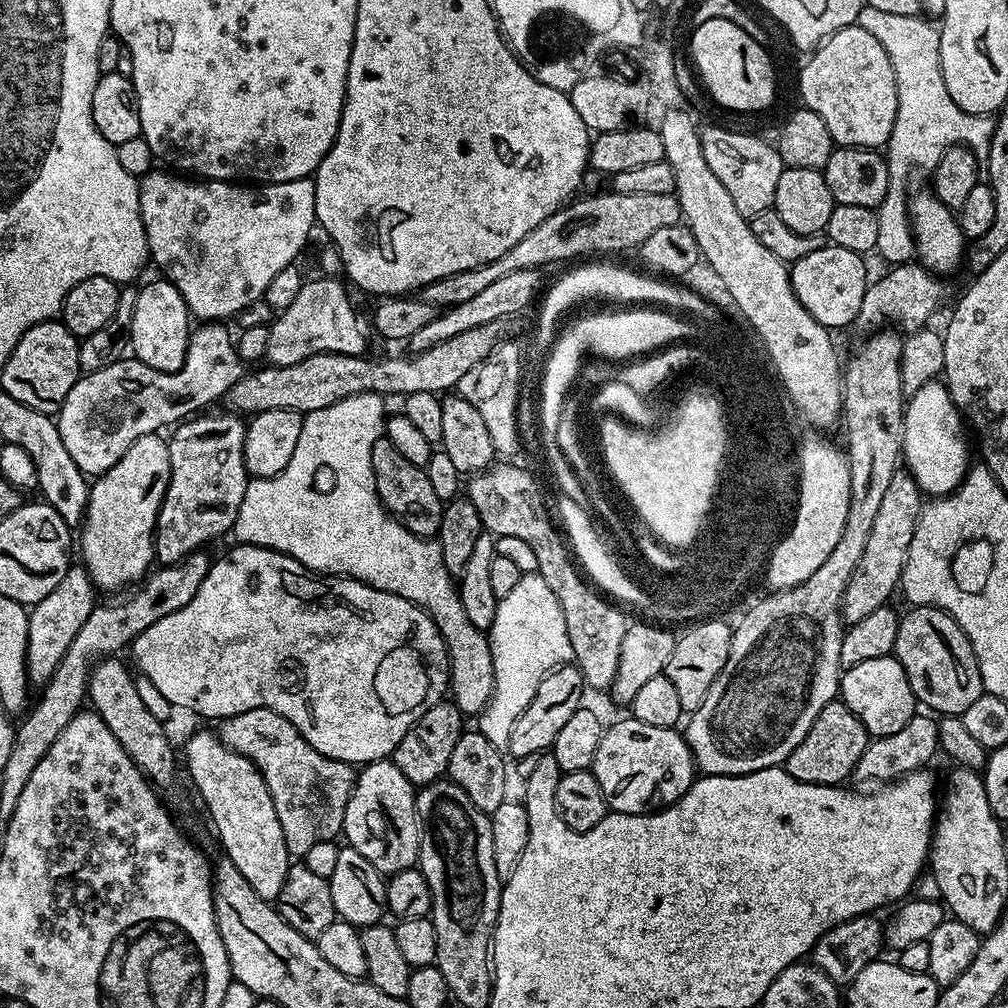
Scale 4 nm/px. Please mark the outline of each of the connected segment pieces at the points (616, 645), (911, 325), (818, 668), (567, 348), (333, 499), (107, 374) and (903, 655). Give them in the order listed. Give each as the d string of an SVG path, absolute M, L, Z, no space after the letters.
M499 462L493 463L485 468L483 472L475 473L469 479L472 480L469 484L467 481L466 498L472 503L474 510L478 510L481 525L491 532L493 537L509 536L510 538L522 538L522 542L526 542L534 549L534 555L538 557L538 566L540 567L539 575L544 577L546 586L550 586L550 590L554 590L554 598L558 598L558 602L564 611L566 630L570 634L570 646L572 647L574 663L580 669L581 674L583 674L585 685L589 689L611 689L614 678L618 674L618 658L622 654L622 638L626 634L629 621L627 619L624 620L623 614L614 605L607 604L607 602L612 602L605 599L599 591L593 590L594 592L591 592L584 585L584 582L586 583L585 577L578 571L577 565L574 563L561 533L556 533L556 530L558 531L557 525L552 525L552 520L548 517L548 508L544 505L544 492L540 489L539 482L526 469L512 464L516 462L500 463L504 464L499 464Z
M919 262L898 264L887 271L881 280L873 279L869 283L854 321L855 327L860 327L864 334L879 329L883 320L897 320L905 333L925 327L931 321L928 319L935 314L936 307L944 300L944 284L940 281L943 279Z
M876 330L865 335L856 353L849 360L847 357L842 372L842 425L848 435L846 455L850 470L850 506L846 510L846 526L842 530L842 538L838 538L838 546L834 546L830 558L826 558L826 562L822 562L822 566L806 578L806 582L773 591L768 594L772 596L758 601L734 624L730 654L718 678L714 678L702 706L687 717L688 748L692 751L697 769L705 776L745 776L763 768L783 765L794 746L806 738L806 730L814 726L814 718L822 714L822 706L837 699L842 675L839 655L846 631L840 614L840 599L846 590L846 582L850 582L850 574L854 574L854 566L858 566L858 558L862 558L862 550L866 550L866 538L870 538L886 486L890 486L890 478L894 478L898 471L904 446L906 393L900 377L904 336L899 331L884 331Z
M636 306L631 310L622 311L626 312L592 312L589 316L578 317L573 324L565 323L559 329L556 344L553 345L542 368L544 369L544 385L540 388L540 422L538 422L538 428L548 431L548 436L552 436L552 424L559 424L564 399L569 395L581 365L589 358L628 362L633 358L655 353L673 342L688 340L686 339L688 336L686 321L688 320L673 314L671 311L653 310L648 306Z
M362 392L350 394L350 398L334 402L334 406L322 406L322 410L303 413L302 434L298 434L298 446L294 446L290 462L286 462L278 474L249 479L246 494L242 494L242 506L238 506L234 533L240 544L284 552L306 565L310 572L360 580L418 605L440 627L448 648L451 699L465 717L475 717L488 705L494 690L492 646L485 629L474 626L474 622L466 618L466 610L462 610L460 589L446 570L446 562L442 562L439 539L416 536L406 530L406 526L402 526L378 498L370 450L374 450L374 442L384 435L384 404L385 397L380 393Z
M204 322L196 327L191 329L188 353L184 365L177 372L154 370L140 360L125 358L114 362L114 366L106 366L106 370L81 375L70 394L66 394L56 425L62 434L62 446L66 446L70 458L74 458L78 470L85 476L95 478L110 470L110 466L114 466L114 462L118 462L118 458L122 458L122 454L126 454L126 450L138 438L164 430L160 428L171 429L193 414L203 413L209 406L215 405L212 404L215 400L223 401L230 386L245 376L246 362L238 354L233 333L228 333L220 322Z
M912 606L899 617L894 649L896 661L906 670L917 701L940 716L963 717L979 696L985 695L980 663L968 636L949 612L931 606Z

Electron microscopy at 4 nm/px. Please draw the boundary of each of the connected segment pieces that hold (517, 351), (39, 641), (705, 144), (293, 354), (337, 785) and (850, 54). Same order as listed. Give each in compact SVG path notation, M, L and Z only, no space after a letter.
M502 342L496 351L487 356L477 368L470 370L470 374L466 374L466 378L462 378L458 385L459 395L464 396L466 402L470 402L470 406L474 406L474 410L478 410L478 414L482 414L482 422L486 422L486 430L490 430L490 442L496 447L497 453L504 458L515 457L512 455L520 448L520 432L516 429L516 399L520 396L522 348L520 344L518 346L508 343Z
M70 566L66 574L62 574L62 582L58 582L58 586L54 586L54 590L46 594L46 598L31 605L26 630L26 666L29 685L47 684L54 670L58 670L58 662L62 662L70 642L74 642L74 634L82 630L86 618L90 618L97 603L98 589L92 583L88 571L83 566Z
M706 127L701 131L700 141L710 170L714 170L714 174L718 174L718 182L730 190L730 198L734 198L734 206L738 206L740 212L751 214L772 207L774 190L778 190L778 178L786 167L775 143L767 144L748 132Z
M318 276L312 280L307 279L298 295L290 306L283 309L279 315L271 321L270 339L266 346L264 360L271 366L290 366L297 362L305 361L315 353L340 353L351 356L362 356L367 353L366 338L360 333L360 322L350 302L348 292L339 277Z
M272 708L226 716L219 721L218 735L225 746L250 758L262 774L293 857L302 858L310 846L341 835L346 802L356 784L357 769L353 765L318 754L290 721Z
M854 23L828 37L805 60L808 61L800 72L801 101L803 107L826 122L833 145L883 149L894 130L898 94L894 66L890 66L882 42L870 30L862 30Z

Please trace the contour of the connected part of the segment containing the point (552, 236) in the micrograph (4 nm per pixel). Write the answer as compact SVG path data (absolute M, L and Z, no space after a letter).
M603 190L595 195L585 195L573 199L550 214L546 222L534 226L534 230L530 230L530 234L526 234L518 246L510 246L502 258L494 258L494 262L486 262L482 266L474 266L470 270L462 270L458 274L430 282L422 289L422 299L440 310L453 308L462 302L470 302L470 298L475 298L486 286L491 286L496 279L506 274L514 274L514 270L556 264L559 260L576 262L581 258L608 258L611 252L624 252L627 248L636 250L650 234L657 233L663 227L679 225L681 220L680 204L672 192L622 194Z

